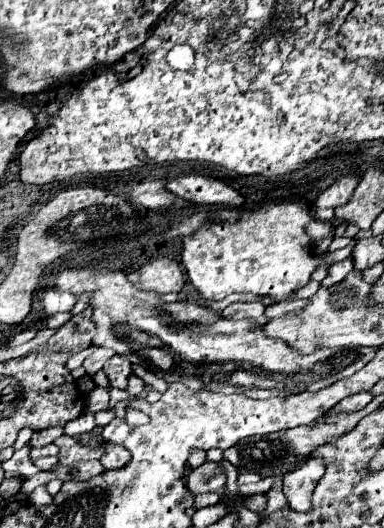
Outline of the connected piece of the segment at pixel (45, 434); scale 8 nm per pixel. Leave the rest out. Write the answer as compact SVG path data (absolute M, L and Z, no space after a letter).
M60 427L48 428L34 432L29 445L32 448L38 448L53 443L57 438L64 434L64 429Z

